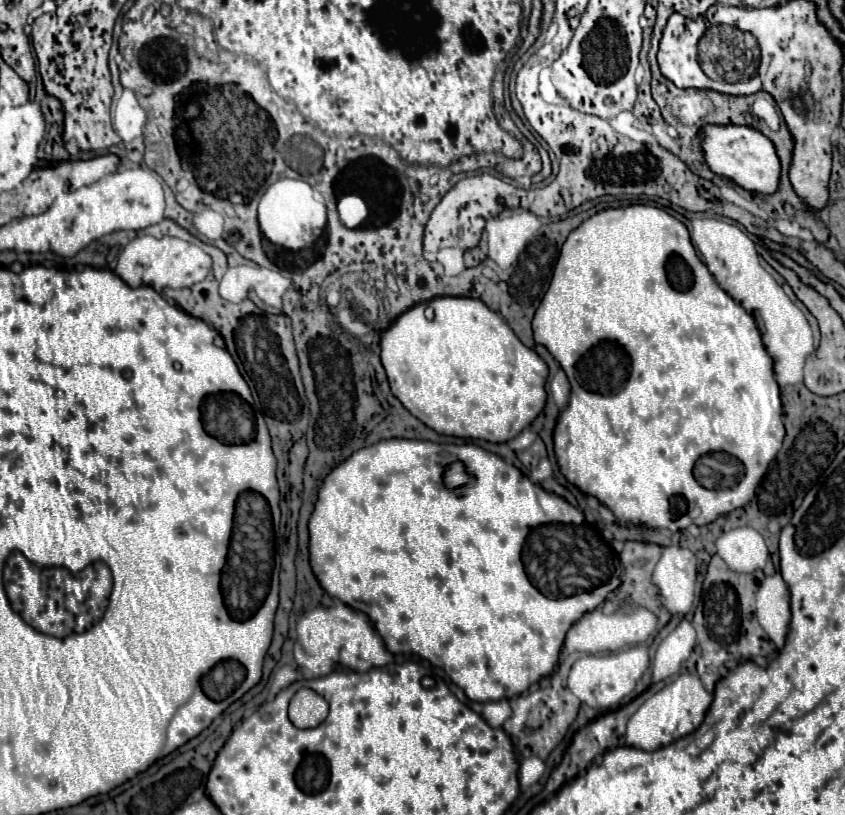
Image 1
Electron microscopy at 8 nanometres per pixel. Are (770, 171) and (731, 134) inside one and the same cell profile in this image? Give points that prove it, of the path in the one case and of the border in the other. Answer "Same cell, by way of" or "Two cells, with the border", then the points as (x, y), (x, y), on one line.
Same cell, by way of (745, 131)

